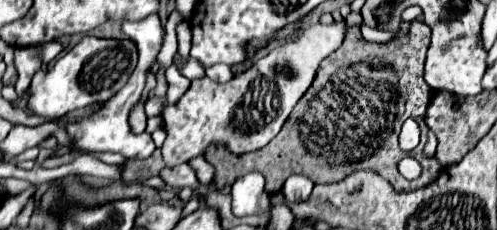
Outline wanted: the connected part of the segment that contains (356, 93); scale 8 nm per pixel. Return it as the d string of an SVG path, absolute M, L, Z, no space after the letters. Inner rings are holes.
M412 21L410 31L394 41L396 49L392 43L368 43L362 39L360 31L356 31L356 25L350 27L342 47L322 61L312 87L298 101L280 135L274 137L266 149L244 155L230 153L226 145L210 145L210 149L206 149L204 159L216 169L214 185L222 189L224 185L232 185L236 177L258 171L266 177L266 191L276 193L282 189L284 181L296 173L310 177L314 183L334 183L358 169L382 173L382 177L388 179L396 191L414 191L430 185L442 171L442 165L436 157L426 157L426 163L420 161L424 171L414 181L400 177L398 171L400 127L408 117L424 123L424 113L434 93L424 81L424 59L430 45L430 27L424 21ZM372 57L382 57L382 69L390 69L390 77L371 77L374 69L370 65ZM360 82L364 85L360 85ZM346 125L350 129L346 129L346 137L342 137L342 149L330 147L332 137L340 139L344 133L342 127ZM334 159L338 159L338 163Z

